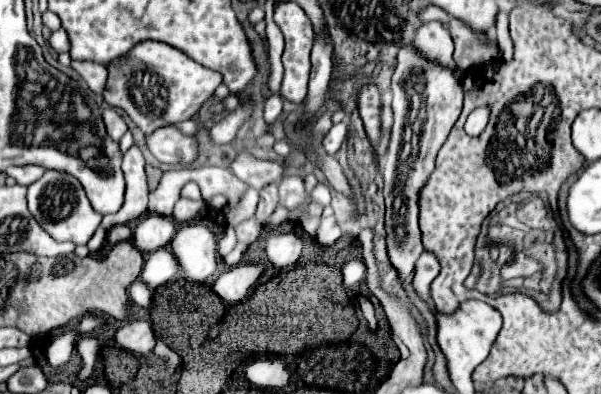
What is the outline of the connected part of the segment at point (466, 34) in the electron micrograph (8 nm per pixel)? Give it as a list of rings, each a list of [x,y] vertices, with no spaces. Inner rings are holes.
[[[452,18],[450,20],[450,34],[454,40],[454,60],[462,70],[470,70],[474,66],[492,64],[498,58],[496,42],[490,42],[486,36],[472,32],[466,24]]]

